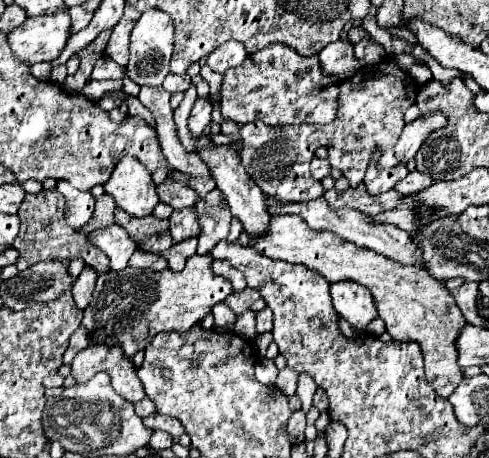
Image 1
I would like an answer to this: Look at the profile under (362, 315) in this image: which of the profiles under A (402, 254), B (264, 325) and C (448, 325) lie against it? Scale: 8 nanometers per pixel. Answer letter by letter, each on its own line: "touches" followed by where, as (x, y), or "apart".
A: apart
B: apart
C: touches (362, 285)

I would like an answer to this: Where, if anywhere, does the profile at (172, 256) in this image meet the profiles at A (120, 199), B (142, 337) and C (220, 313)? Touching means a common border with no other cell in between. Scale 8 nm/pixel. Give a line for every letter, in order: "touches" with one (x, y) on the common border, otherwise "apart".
A: apart
B: touches (183, 267)
C: apart

